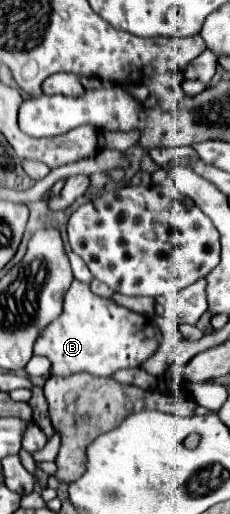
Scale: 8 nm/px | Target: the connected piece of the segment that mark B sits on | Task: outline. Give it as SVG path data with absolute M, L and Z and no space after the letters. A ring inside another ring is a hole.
M74 279L66 291L62 315L40 331L34 343L34 355L44 355L52 361L50 375L68 377L86 371L90 375L110 377L118 369L140 367L144 359L156 353L158 345L160 331L150 317L130 311L112 299L98 297L90 291L90 285Z

